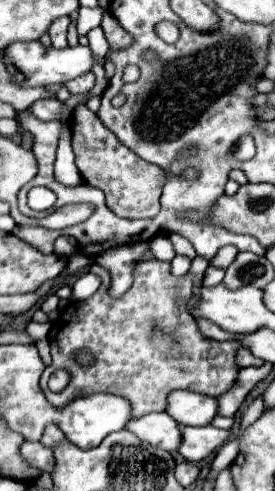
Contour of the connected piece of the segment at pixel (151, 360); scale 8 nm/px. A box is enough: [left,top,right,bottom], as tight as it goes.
[41,260,241,418]

